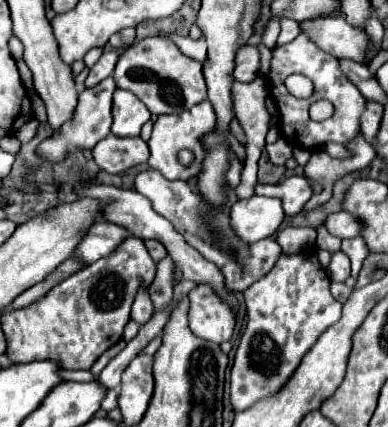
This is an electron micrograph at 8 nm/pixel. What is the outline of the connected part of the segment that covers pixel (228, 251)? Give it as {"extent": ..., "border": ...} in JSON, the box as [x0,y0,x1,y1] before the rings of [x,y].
{"extent":[134,170,282,294],"border":[[[144,170],[134,180],[134,190],[146,196],[152,202],[152,208],[168,218],[172,226],[184,236],[184,240],[194,246],[206,260],[214,262],[218,270],[224,274],[224,284],[232,294],[244,292],[252,282],[258,282],[268,274],[282,254],[282,248],[274,238],[266,238],[254,244],[248,244],[236,236],[230,226],[230,214],[224,208],[212,208],[200,194],[194,194],[188,182],[184,180],[166,180],[156,170]]]}

